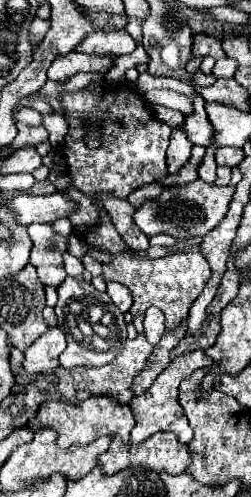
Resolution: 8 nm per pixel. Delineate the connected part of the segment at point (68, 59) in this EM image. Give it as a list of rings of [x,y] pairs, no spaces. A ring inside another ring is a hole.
[[[71,50],[67,54],[59,54],[53,60],[53,64],[47,70],[47,78],[55,82],[65,82],[77,72],[107,72],[109,68],[111,62],[105,56]]]

